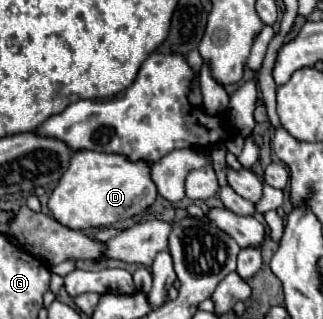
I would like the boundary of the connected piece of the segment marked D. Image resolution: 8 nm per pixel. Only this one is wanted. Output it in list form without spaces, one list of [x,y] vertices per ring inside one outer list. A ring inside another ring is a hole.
[[[75,152],[65,176],[57,182],[49,196],[51,216],[71,230],[105,228],[119,220],[133,218],[153,204],[157,198],[157,188],[149,174],[147,162],[129,162],[119,154],[103,152]]]

